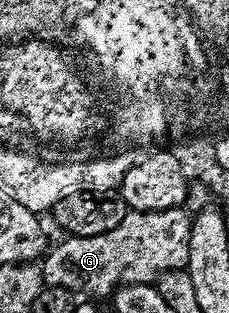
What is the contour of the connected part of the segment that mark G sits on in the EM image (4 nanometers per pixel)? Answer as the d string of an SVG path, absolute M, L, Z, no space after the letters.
M181 207L162 211L126 210L123 221L115 229L107 229L107 233L95 233L95 237L70 235L62 238L62 243L54 247L52 244L39 266L47 287L62 287L85 297L109 297L119 285L153 283L166 271L188 268L190 233L190 212Z

